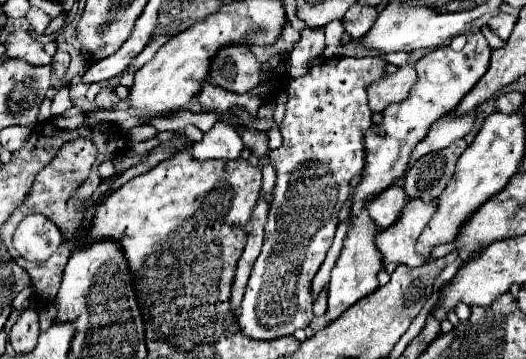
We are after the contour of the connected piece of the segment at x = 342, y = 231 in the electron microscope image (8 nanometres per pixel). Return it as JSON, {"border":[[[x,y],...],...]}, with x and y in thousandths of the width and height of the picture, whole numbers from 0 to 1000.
{"border":[[[663,610],[644,621],[641,649],[637,649],[637,671],[633,671],[633,682],[629,682],[625,705],[622,705],[622,721],[614,727],[610,749],[606,749],[599,772],[595,772],[591,791],[595,833],[603,833],[603,822],[610,816],[610,805],[614,805],[614,799],[622,799],[622,788],[625,788],[625,760],[629,760],[629,749],[633,749],[633,738],[637,738],[637,727],[641,727],[644,705],[648,705],[648,682],[652,682],[652,666],[656,666],[656,655],[660,655],[660,632],[663,632]]]}

